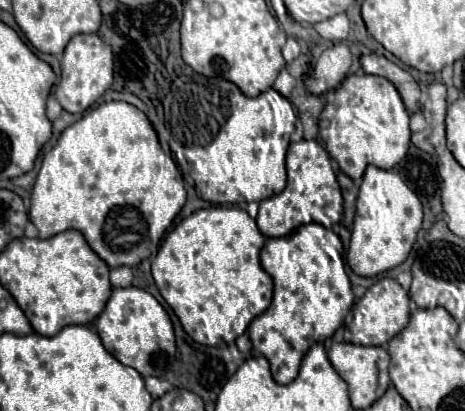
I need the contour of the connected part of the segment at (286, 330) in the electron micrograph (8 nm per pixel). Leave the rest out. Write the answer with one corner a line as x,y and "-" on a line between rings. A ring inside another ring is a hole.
318,223
301,225
287,237
267,239
261,251
261,265
275,281
275,293
269,309
251,321
249,337
253,349
269,359
273,379
285,385
297,377
301,359
311,345
325,341
341,327
353,306
354,295
345,273
340,237

